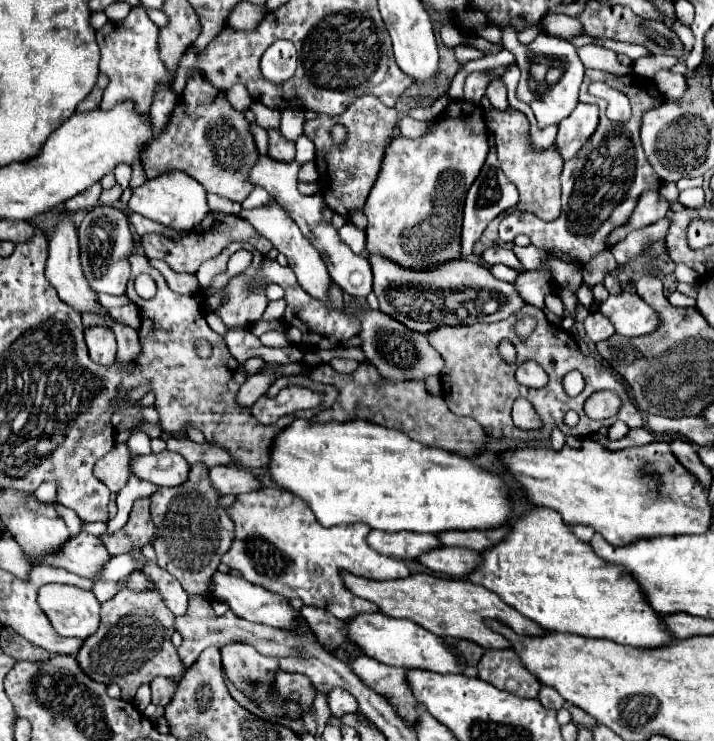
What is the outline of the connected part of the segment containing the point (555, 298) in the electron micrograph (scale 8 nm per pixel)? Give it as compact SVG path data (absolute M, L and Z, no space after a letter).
M551 291L549 296L545 296L544 302L544 307L547 312L557 314L559 318L563 318L563 316L565 316L565 306L563 306L563 302L561 302L561 298L559 298L559 294L557 294L557 292Z

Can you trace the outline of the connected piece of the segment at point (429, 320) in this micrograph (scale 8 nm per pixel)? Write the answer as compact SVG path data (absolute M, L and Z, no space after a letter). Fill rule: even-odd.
M371 256L369 258L371 268L373 268L373 292L379 298L379 310L393 316L401 324L405 324L411 330L417 332L429 332L437 328L439 324L473 324L473 322L499 322L507 320L511 314L519 312L525 304L521 296L517 296L517 290L513 284L503 282L491 274L491 270L485 264L469 262L469 260L453 260L449 264L441 264L433 270L407 270L401 268L399 264L385 260L381 256ZM411 286L411 294L405 294L403 288ZM463 288L485 288L485 290L495 290L501 292L507 302L491 316L485 314L469 314L465 302L455 302L451 304L451 296L455 294L453 290L463 290Z

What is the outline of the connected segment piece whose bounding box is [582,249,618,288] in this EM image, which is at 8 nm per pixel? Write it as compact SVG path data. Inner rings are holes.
M607 249L595 256L582 267L582 276L589 287L601 283L618 266L611 250Z

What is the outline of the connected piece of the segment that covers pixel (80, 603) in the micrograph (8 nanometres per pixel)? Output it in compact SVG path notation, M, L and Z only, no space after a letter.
M45 584L39 588L37 600L39 600L41 610L47 614L49 622L53 624L55 632L61 636L73 636L73 638L85 640L99 628L101 602L95 598L91 590L83 590L83 588L67 586L67 584Z

